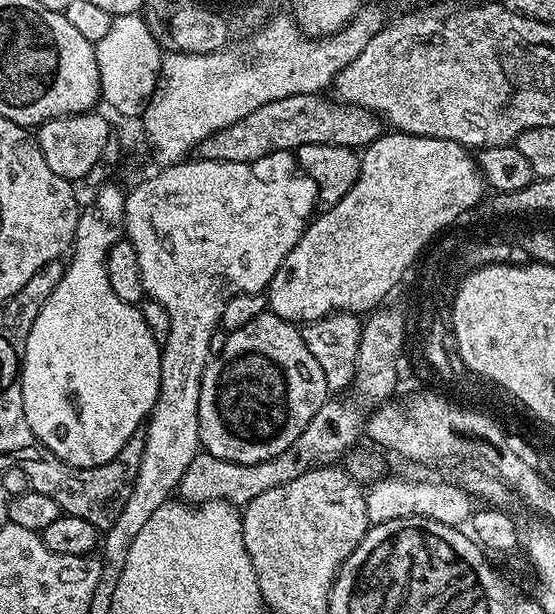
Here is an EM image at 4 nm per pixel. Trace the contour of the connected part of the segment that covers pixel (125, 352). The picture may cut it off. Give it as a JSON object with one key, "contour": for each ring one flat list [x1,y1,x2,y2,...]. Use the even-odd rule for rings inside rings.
{"contour":[[111,181,94,192,95,200,79,213,73,250,70,252,61,285,53,289,49,301,37,313,33,329,21,356,21,382,25,417,36,440,61,461,74,467,96,467,113,461,121,453,125,441,140,430,157,401,161,381,161,345,145,325,142,310,136,304,121,301,109,285,107,254,113,244,125,235,124,188]]}

